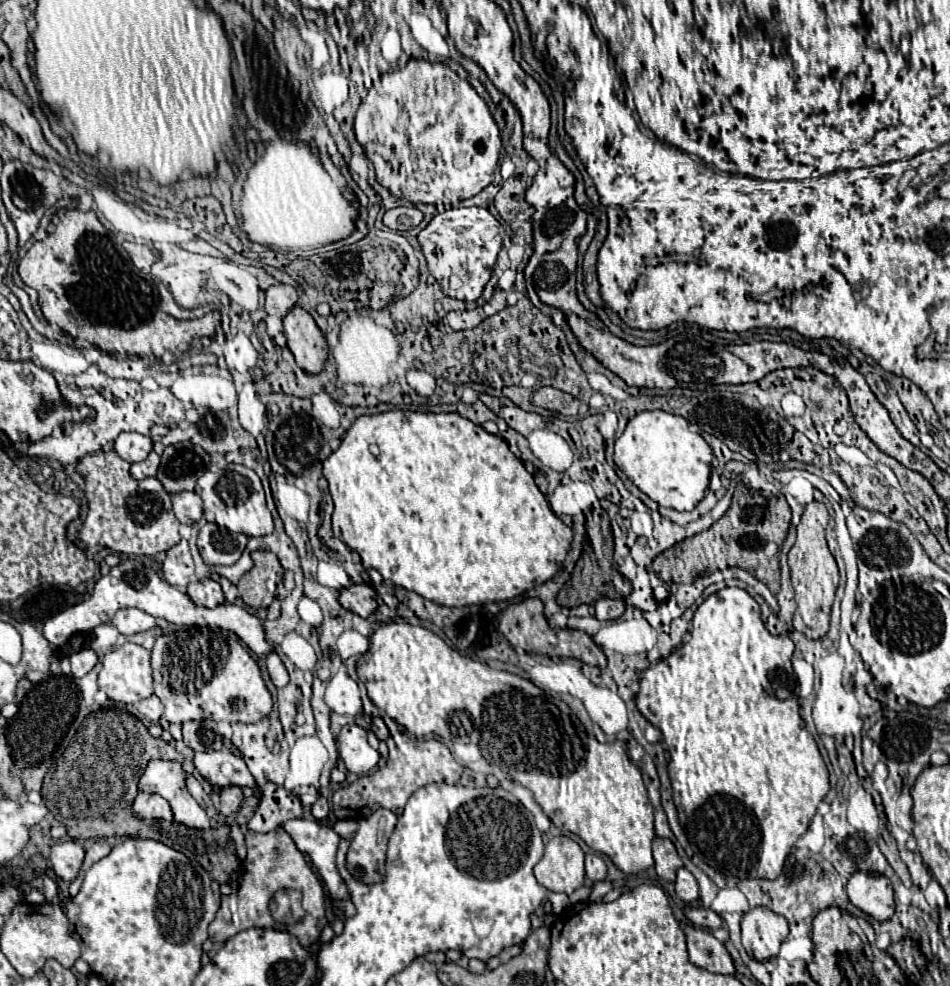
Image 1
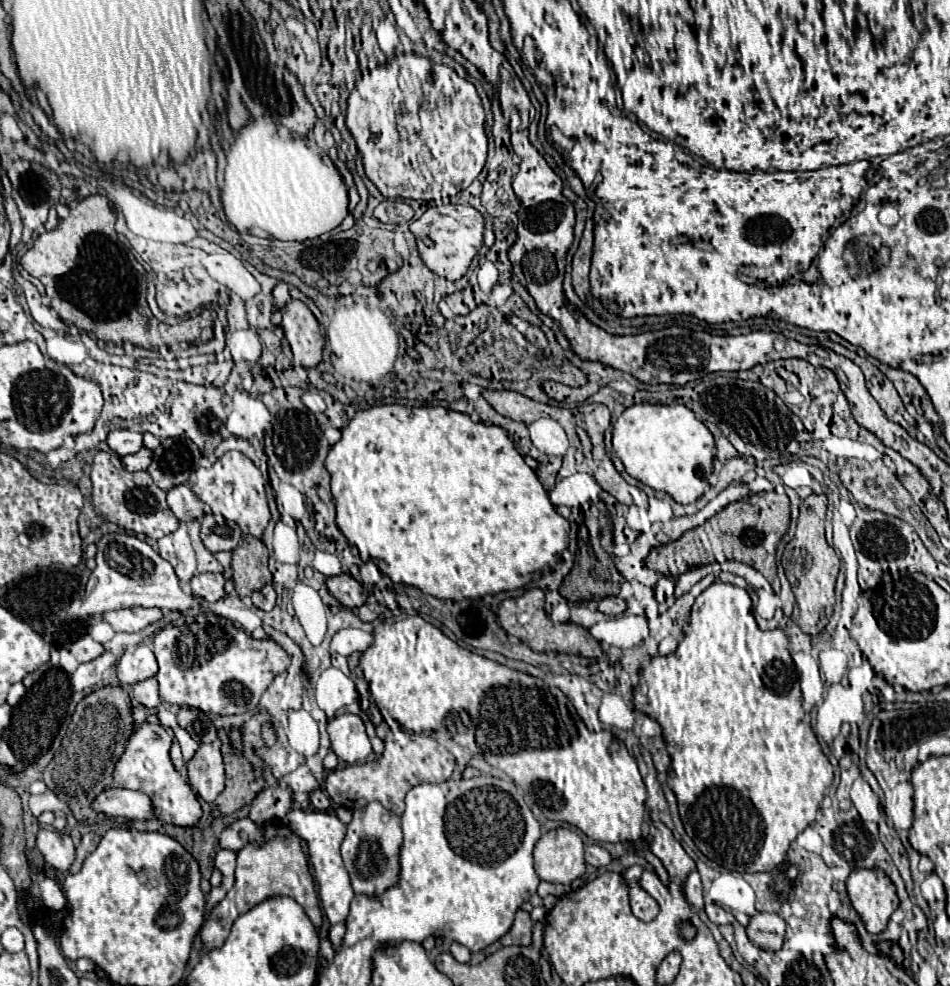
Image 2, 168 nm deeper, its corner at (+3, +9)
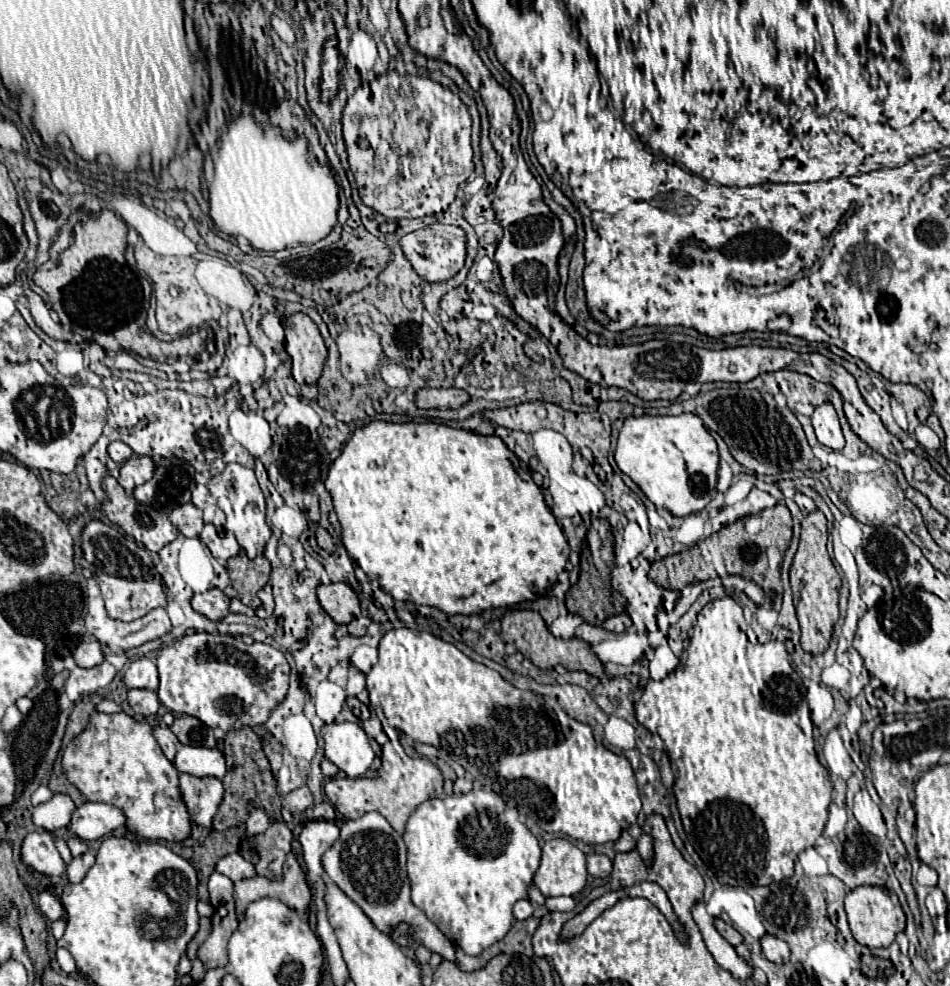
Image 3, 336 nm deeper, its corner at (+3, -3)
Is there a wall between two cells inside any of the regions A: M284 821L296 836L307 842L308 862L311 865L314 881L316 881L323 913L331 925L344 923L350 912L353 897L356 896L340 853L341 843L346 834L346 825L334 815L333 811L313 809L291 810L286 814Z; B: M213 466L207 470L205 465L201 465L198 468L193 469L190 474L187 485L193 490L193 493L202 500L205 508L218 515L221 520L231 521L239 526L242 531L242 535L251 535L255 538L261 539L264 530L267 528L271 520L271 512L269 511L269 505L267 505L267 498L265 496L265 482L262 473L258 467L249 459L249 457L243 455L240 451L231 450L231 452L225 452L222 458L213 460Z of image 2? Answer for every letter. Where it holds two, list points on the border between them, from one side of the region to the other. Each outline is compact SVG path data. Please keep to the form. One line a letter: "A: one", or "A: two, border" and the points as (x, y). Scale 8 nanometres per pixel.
A: one
B: one

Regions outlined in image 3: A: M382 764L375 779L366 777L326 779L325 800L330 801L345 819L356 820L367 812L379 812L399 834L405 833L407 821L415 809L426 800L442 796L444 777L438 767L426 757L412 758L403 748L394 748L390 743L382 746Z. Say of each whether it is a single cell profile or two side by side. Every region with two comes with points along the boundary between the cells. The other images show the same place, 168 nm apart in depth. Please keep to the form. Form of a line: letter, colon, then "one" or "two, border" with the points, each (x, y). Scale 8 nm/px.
A: one

